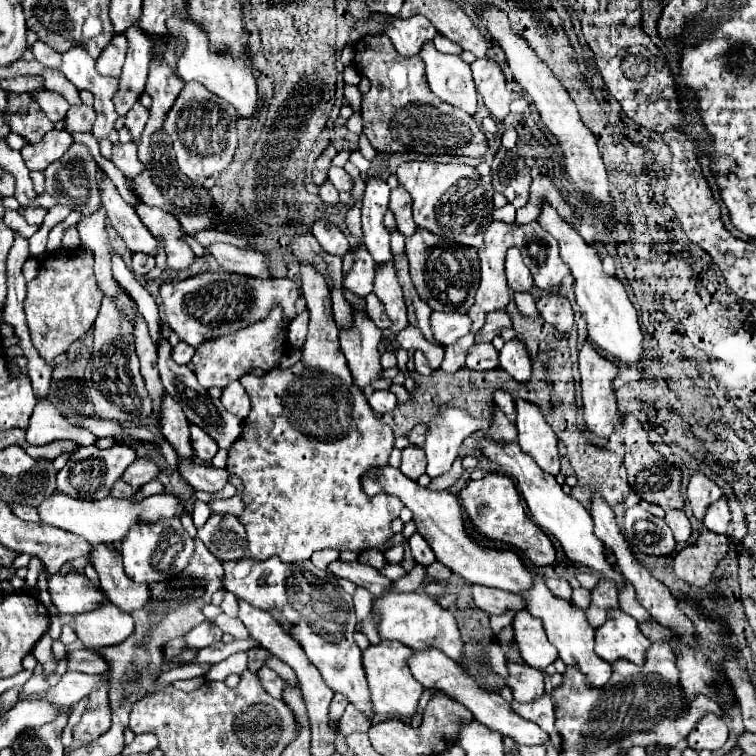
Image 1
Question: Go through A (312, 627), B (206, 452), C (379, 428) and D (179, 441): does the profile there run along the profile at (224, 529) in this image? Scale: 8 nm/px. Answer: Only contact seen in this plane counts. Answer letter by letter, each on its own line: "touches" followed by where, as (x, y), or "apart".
A: touches (235, 559)
B: apart
C: touches (246, 535)
D: apart

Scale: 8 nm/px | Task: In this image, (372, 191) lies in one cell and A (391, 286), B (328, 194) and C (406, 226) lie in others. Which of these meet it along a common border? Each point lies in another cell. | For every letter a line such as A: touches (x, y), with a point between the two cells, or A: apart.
A: touches (383, 264)
B: apart
C: touches (389, 199)

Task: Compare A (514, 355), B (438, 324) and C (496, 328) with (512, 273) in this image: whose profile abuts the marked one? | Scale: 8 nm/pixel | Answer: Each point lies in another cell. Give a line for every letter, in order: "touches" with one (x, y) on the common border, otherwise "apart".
A: apart
B: apart
C: apart

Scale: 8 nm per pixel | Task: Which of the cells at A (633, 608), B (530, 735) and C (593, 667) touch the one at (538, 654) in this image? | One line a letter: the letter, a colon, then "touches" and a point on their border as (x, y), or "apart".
A: apart
B: apart
C: touches (545, 631)

